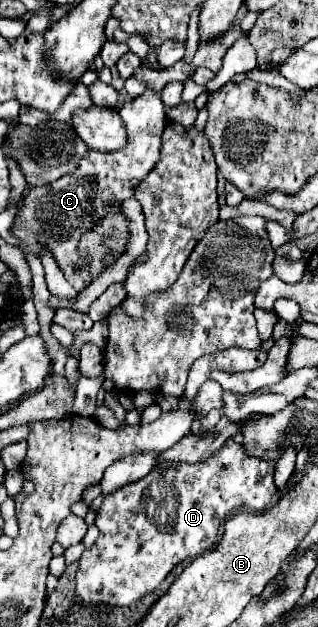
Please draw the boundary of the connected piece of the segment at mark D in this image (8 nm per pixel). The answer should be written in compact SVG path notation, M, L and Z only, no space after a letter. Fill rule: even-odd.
M228 439L204 461L194 465L160 461L144 479L124 485L116 493L108 495L96 517L100 537L82 553L78 561L80 565L76 571L76 591L80 599L86 603L130 605L146 593L154 591L186 557L198 557L216 547L220 539L220 523L224 525L228 515L240 509L264 511L274 501L274 495L278 493L278 487L274 485L274 469L276 461L248 459L240 451L240 443Z

